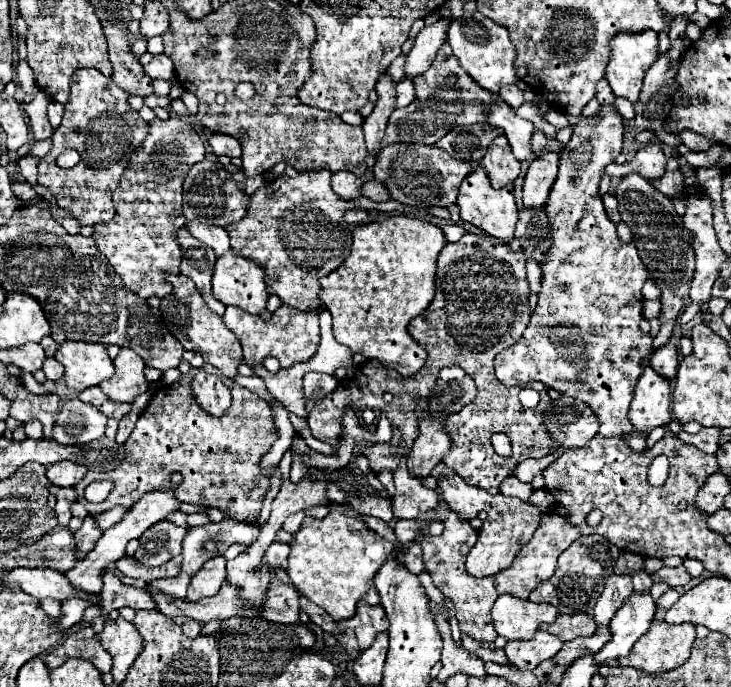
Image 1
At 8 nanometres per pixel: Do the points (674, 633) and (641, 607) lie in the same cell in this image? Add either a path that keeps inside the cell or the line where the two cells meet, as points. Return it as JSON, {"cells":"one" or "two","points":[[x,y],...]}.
{"cells":"two","points":[[620,660],[627,657],[633,649],[635,642],[649,631],[656,612],[656,602]]}

